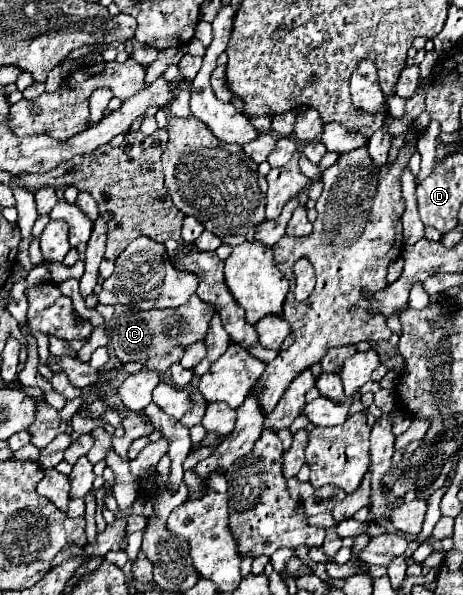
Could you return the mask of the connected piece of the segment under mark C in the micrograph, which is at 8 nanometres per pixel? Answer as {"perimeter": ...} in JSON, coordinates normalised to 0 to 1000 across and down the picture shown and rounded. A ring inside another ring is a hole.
{"perimeter":[[[417,496],[400,513],[382,519],[330,519],[330,523],[305,523],[287,519],[279,513],[253,513],[248,533],[231,543],[231,560],[240,583],[248,590],[248,600],[261,613],[279,607],[296,607],[330,624],[361,624],[378,607],[387,607],[400,593],[400,587],[425,573],[438,573],[447,566],[451,543],[464,529],[460,513],[434,506],[425,496]]]}

